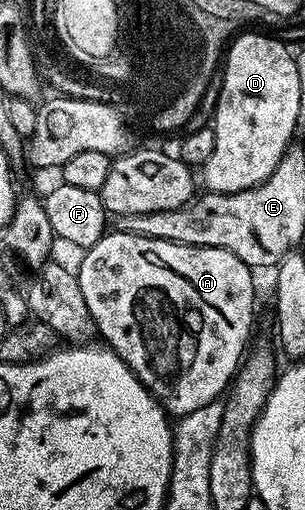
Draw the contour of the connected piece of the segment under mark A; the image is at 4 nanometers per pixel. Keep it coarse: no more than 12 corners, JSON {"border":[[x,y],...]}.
{"border":[[106,232],[95,333],[172,416],[217,401],[252,334],[234,252]]}

